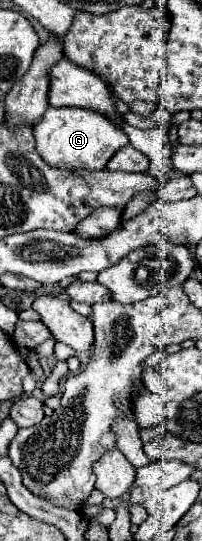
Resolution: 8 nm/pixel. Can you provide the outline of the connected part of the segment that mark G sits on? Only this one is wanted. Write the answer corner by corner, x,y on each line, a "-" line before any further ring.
49,107
43,115
43,119
33,127
35,137
35,149
39,151
41,159
45,159
47,165
59,167
59,169
103,169
107,161
117,153
117,149
125,147
129,143
127,135
107,117
93,113
89,109
55,109

